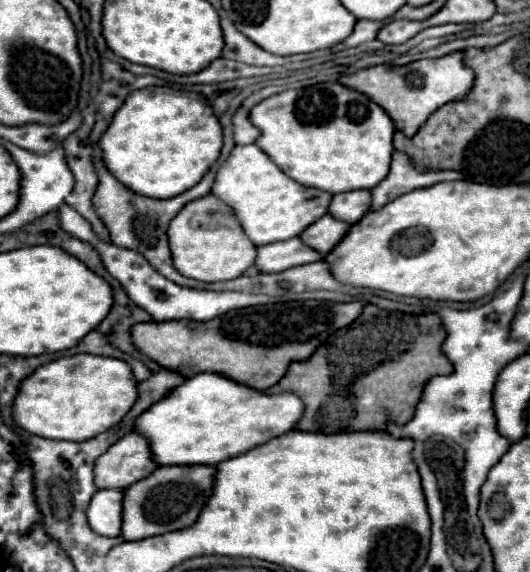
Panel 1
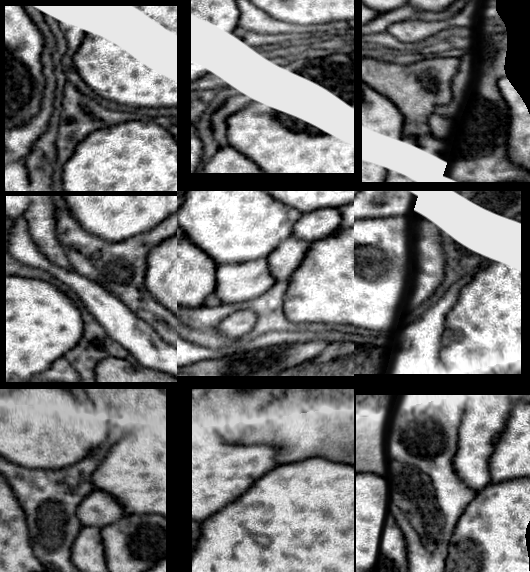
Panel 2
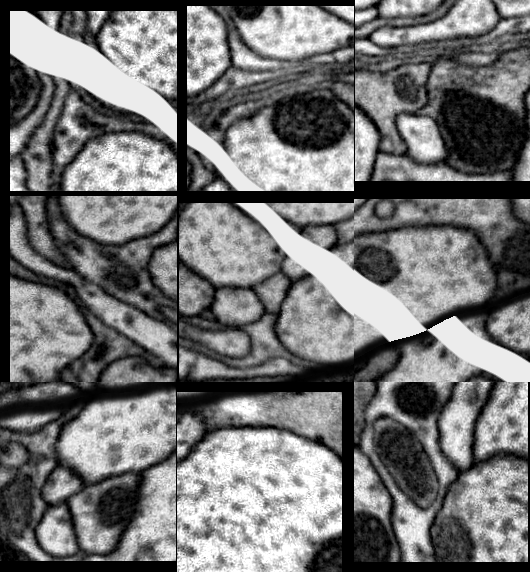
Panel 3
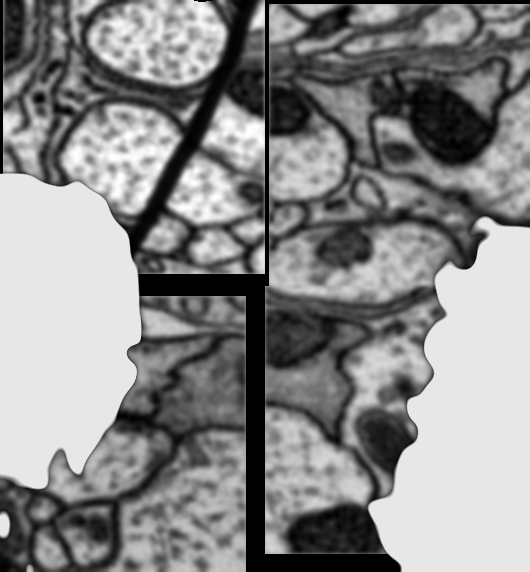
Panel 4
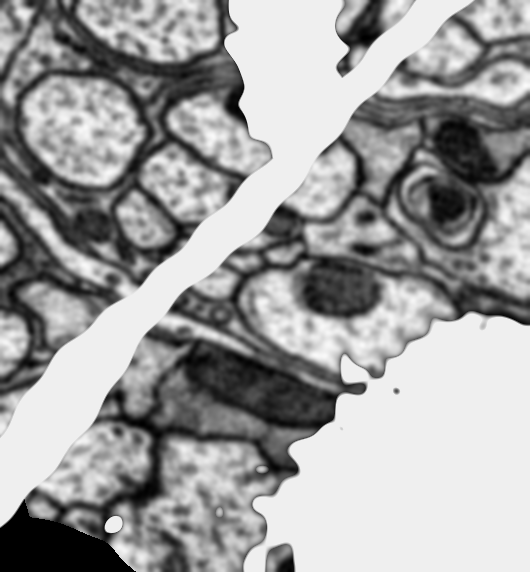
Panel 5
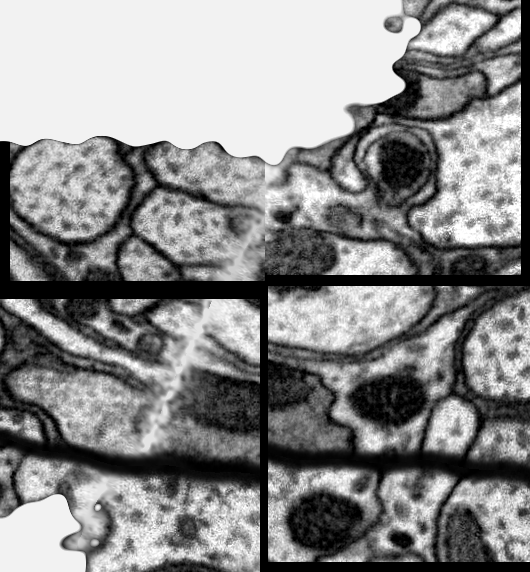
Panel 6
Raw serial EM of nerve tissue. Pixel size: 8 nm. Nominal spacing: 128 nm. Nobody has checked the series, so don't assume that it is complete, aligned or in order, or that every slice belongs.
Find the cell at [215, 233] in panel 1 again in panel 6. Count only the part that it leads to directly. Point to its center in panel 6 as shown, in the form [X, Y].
[143, 270]

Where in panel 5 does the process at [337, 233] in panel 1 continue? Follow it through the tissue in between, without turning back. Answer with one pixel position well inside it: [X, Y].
[246, 263]

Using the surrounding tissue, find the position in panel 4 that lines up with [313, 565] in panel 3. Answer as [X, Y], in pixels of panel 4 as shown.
[309, 539]

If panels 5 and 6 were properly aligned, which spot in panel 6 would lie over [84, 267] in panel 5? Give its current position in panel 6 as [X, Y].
[89, 344]

